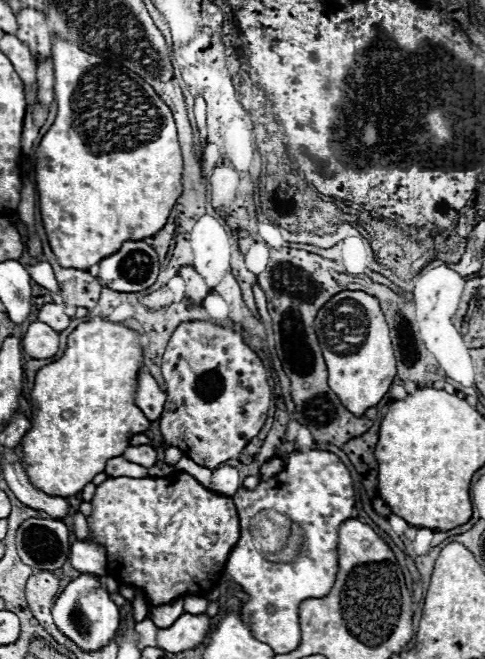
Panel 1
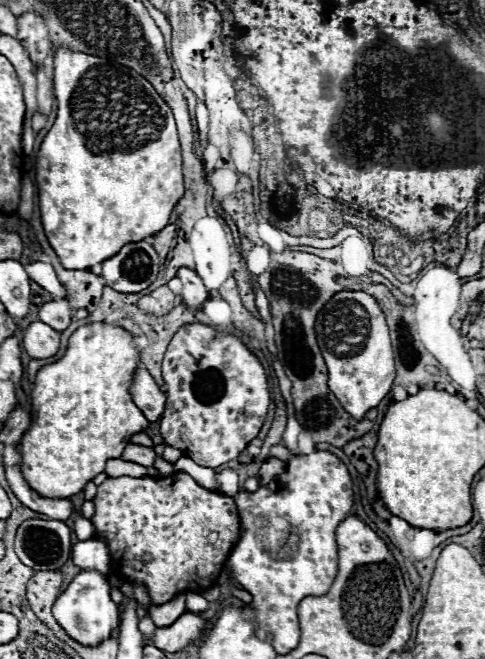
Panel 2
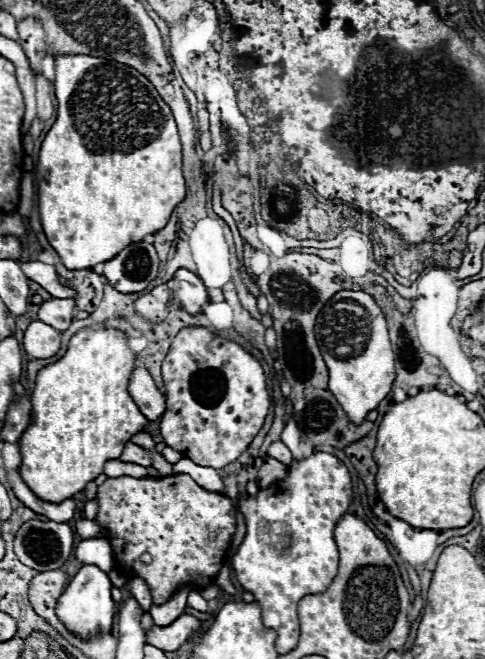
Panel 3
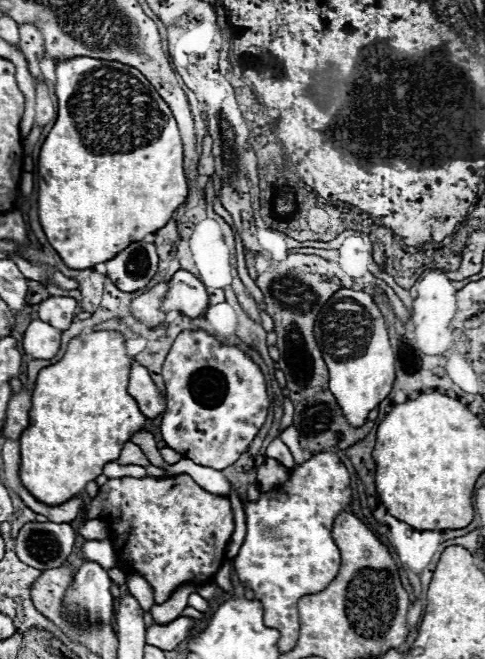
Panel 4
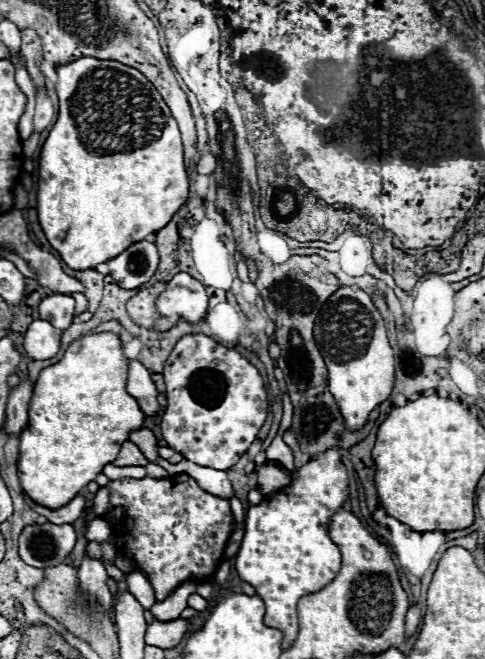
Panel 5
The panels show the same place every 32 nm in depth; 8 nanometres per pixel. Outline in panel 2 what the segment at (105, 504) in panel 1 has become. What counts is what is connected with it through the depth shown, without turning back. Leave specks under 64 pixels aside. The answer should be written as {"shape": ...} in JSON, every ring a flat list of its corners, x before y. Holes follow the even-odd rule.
{"shape":[[174,472,166,478,108,478,98,486,94,496,94,516,90,518,96,540,108,544,110,572,124,582,138,582,146,586,152,604,166,604,182,592,204,594,206,588,216,586,218,576,226,564,232,546,238,540,240,522,232,498,206,490,184,472]]}

